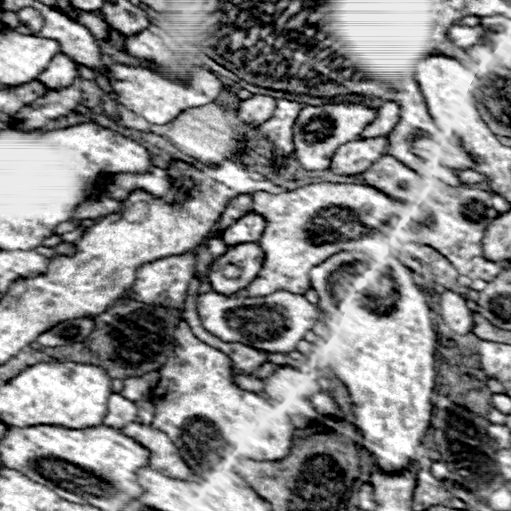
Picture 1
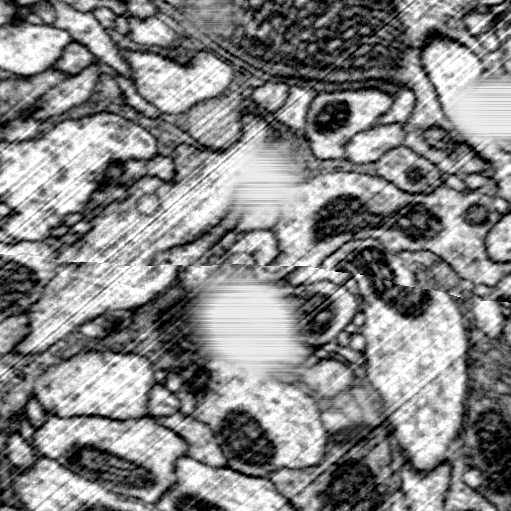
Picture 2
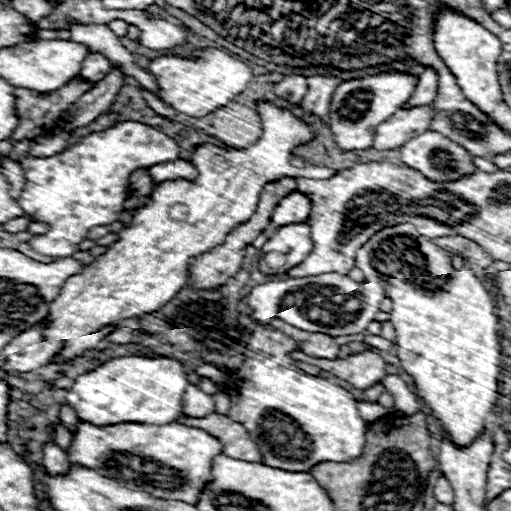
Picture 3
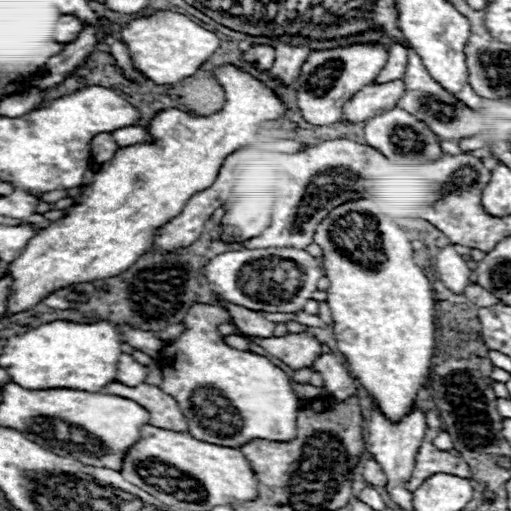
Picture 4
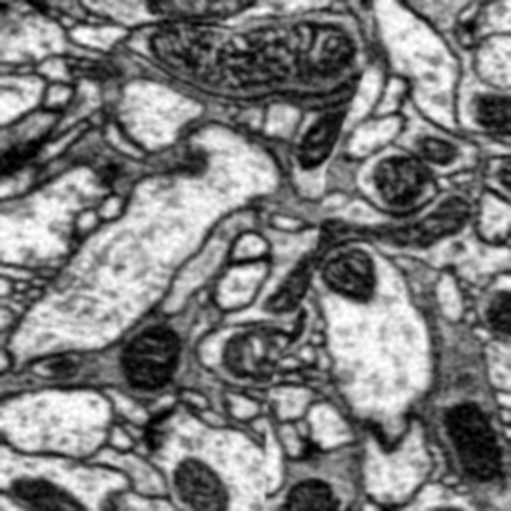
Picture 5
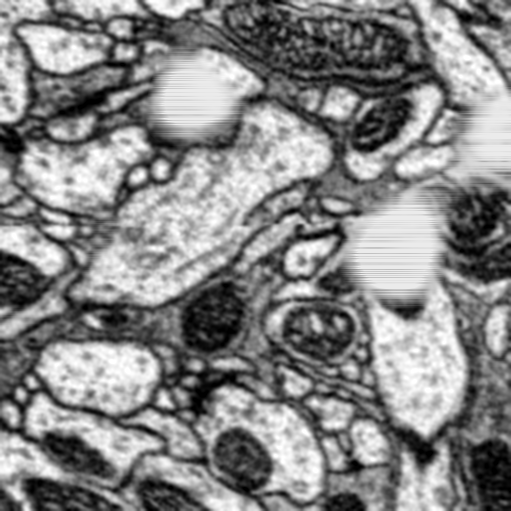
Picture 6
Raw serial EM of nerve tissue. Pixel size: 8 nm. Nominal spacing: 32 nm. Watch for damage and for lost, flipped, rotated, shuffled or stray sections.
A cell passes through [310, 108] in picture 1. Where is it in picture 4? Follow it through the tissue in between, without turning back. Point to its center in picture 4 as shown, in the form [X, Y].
[333, 76]

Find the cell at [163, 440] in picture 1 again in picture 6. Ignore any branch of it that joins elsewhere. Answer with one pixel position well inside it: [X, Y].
[182, 442]

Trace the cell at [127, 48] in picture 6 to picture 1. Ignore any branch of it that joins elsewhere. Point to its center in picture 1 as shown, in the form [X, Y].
[63, 70]

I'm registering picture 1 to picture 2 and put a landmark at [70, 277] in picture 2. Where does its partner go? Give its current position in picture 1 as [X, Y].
[27, 285]

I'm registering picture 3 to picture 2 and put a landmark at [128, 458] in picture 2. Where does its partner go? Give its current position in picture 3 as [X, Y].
[168, 462]

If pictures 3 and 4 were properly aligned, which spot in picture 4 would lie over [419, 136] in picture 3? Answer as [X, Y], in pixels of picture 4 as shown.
[384, 114]

